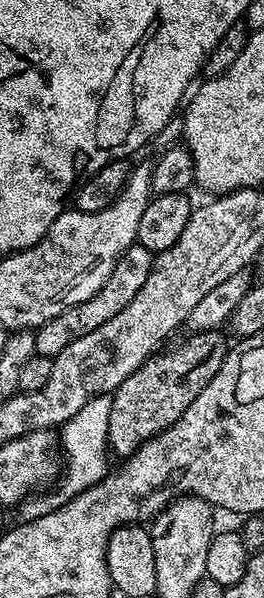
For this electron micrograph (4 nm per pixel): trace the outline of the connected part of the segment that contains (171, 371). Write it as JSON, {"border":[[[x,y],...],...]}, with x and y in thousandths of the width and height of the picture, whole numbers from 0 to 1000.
{"border":[[[830,550],[712,559],[708,569],[648,589],[633,584],[553,600],[515,620],[489,624],[473,637],[420,661],[413,684],[409,749],[451,764],[500,761],[549,737],[652,714],[716,684],[731,664],[792,644],[792,637],[837,617],[860,595],[867,572]]]}

